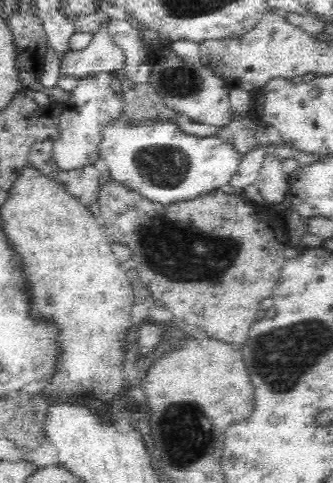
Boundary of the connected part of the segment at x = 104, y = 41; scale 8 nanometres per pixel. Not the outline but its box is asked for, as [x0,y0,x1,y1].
[61,18,126,80]

